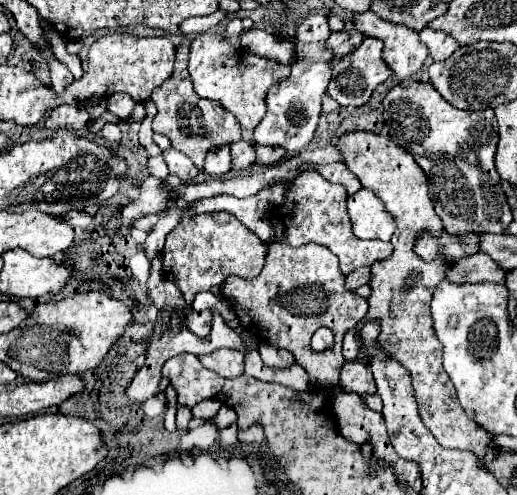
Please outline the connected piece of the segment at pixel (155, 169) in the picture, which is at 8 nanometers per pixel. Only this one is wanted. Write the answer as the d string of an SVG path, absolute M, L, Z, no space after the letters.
M162 156L148 158L146 168L148 168L148 174L150 174L150 176L162 178L162 180L166 180L166 178L168 178L168 166L166 166L166 162L164 162L164 158L162 158Z

